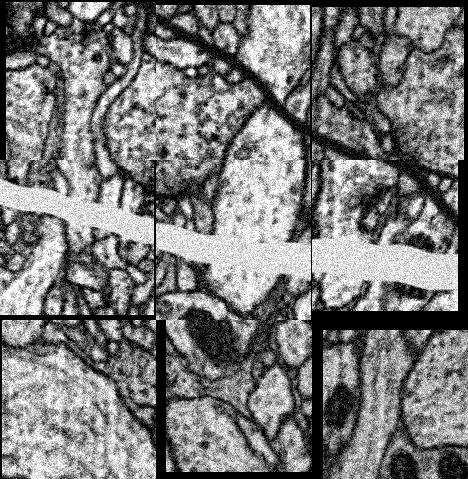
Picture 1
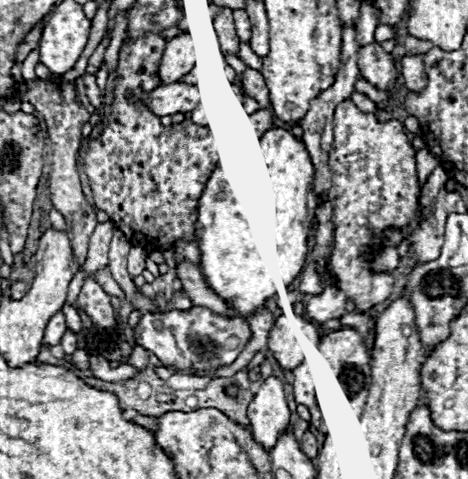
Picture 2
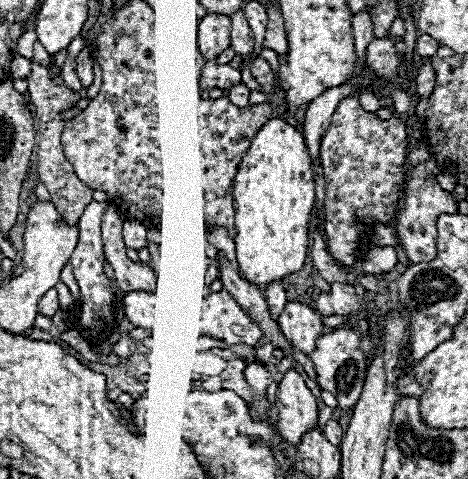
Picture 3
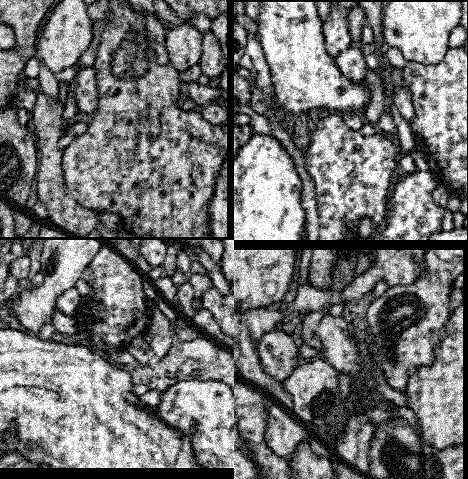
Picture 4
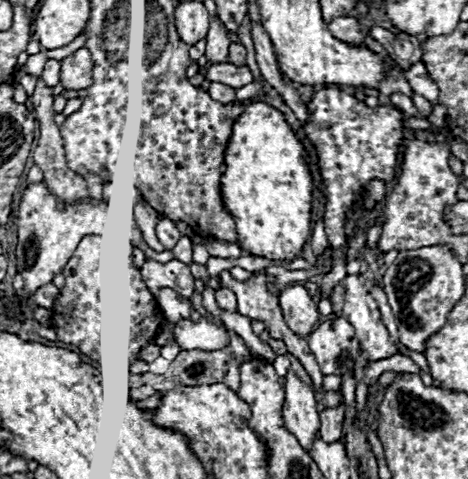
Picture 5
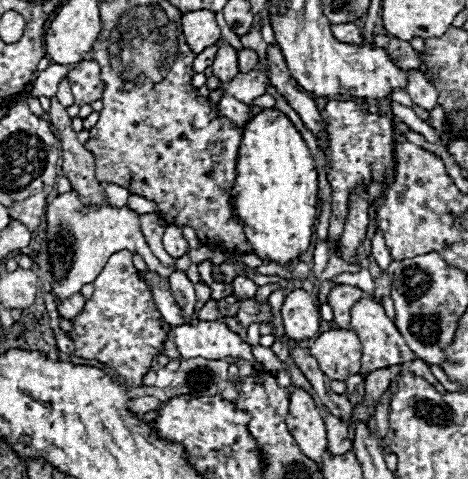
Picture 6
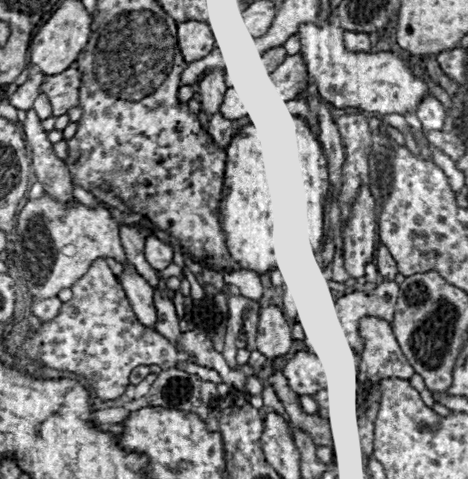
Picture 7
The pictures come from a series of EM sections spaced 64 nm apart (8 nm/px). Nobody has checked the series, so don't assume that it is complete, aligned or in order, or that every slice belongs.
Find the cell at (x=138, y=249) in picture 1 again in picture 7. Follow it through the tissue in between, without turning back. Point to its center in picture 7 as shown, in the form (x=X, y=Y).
(x=160, y=255)

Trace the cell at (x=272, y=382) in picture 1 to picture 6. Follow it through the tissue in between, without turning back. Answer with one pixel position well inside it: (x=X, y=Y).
(x=305, y=420)

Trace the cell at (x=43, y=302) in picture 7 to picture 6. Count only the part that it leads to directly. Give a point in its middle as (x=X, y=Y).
(x=68, y=309)

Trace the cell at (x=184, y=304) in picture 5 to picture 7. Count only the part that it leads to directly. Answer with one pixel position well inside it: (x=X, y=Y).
(x=140, y=294)

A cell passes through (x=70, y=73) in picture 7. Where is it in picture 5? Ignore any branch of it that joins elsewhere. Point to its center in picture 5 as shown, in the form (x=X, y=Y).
(x=76, y=70)

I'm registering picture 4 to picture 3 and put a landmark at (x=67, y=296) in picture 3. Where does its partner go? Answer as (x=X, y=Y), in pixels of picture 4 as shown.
(x=88, y=297)

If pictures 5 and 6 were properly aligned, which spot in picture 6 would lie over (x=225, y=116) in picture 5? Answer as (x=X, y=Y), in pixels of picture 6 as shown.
(x=235, y=126)

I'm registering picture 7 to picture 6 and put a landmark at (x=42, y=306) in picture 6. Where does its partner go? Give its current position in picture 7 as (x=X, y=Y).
(x=20, y=313)

